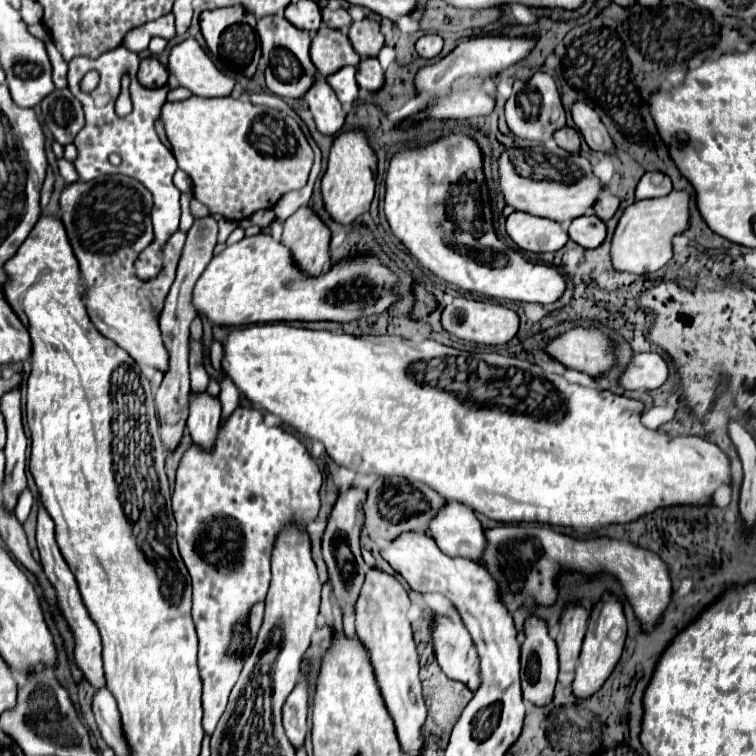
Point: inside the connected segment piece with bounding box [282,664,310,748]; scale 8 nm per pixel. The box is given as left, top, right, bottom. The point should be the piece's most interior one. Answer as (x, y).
(295, 710)

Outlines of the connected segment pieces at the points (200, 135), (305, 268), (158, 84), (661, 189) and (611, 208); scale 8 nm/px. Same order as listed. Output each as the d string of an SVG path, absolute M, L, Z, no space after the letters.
M190 96L182 102L164 102L160 120L166 130L166 138L172 146L178 168L184 170L194 182L194 198L208 206L210 214L222 214L228 220L242 220L252 216L260 208L272 208L276 200L306 184L312 166L312 148L306 142L304 132L288 114L274 108L254 106L244 100L226 98L198 98Z
M302 206L284 222L280 244L290 248L294 264L306 276L320 276L324 272L324 264L330 260L328 242L330 230L308 206Z
M144 58L140 62L138 82L146 88L162 88L168 82L168 70L156 58Z
M646 172L638 186L636 186L636 200L642 198L660 198L666 196L668 192L672 192L672 182L666 174L662 172Z
M600 192L598 200L596 200L596 206L594 206L592 210L594 210L594 214L596 214L600 220L608 220L608 218L616 212L618 204L620 204L620 200L618 200L616 196L612 196L612 194L608 194L608 192Z

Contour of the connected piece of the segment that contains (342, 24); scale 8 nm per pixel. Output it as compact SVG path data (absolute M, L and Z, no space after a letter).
M324 8L324 10L322 10L322 22L324 22L324 26L328 26L328 28L346 32L346 30L350 28L350 24L352 24L352 18L350 18L350 14L348 14L346 10L342 10L342 8L338 8L338 10Z

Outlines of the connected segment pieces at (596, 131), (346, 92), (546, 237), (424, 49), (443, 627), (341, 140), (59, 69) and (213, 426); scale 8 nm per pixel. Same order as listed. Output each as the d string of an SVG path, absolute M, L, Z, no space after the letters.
M584 102L572 104L572 120L592 150L612 150L608 130L600 122L596 110Z
M344 66L342 70L338 70L334 76L328 76L328 84L332 86L332 90L336 92L336 98L350 108L356 100L358 100L358 82L356 82L356 68L352 66Z
M512 212L506 218L506 234L526 252L556 252L568 242L562 224L526 212Z
M424 34L424 36L420 36L418 42L416 42L416 52L418 52L422 58L434 58L434 56L440 54L442 44L444 44L444 40L442 40L438 34Z
M458 616L438 618L432 626L434 644L438 648L438 664L452 680L468 684L470 690L478 688L476 674L476 648Z
M360 130L344 132L334 140L328 156L328 168L322 176L322 200L330 218L342 226L350 226L358 216L362 216L374 198L374 170L376 156L368 146L366 136Z
M44 42L44 46L46 46L48 58L50 58L50 64L52 64L52 80L54 80L56 88L66 88L66 70L68 70L68 64L62 60L60 52L54 48L52 42Z
M190 390L188 396L188 430L192 434L192 442L202 444L208 448L208 444L214 442L218 422L222 414L222 404L218 396L204 392Z

